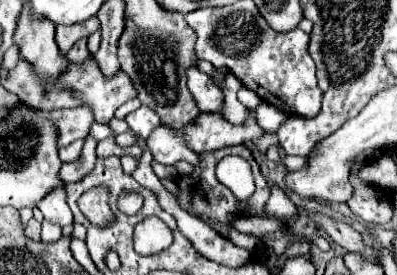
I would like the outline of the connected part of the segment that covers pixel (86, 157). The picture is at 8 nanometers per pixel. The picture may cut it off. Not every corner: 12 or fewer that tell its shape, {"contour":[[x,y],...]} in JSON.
{"contour":[[88,136],[82,156],[62,164],[64,184],[82,180],[94,168],[98,140]]}

